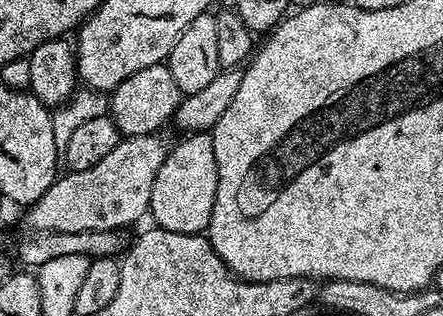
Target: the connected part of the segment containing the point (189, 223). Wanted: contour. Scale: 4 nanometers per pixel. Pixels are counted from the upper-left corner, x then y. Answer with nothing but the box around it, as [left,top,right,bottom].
[150,131,218,235]

